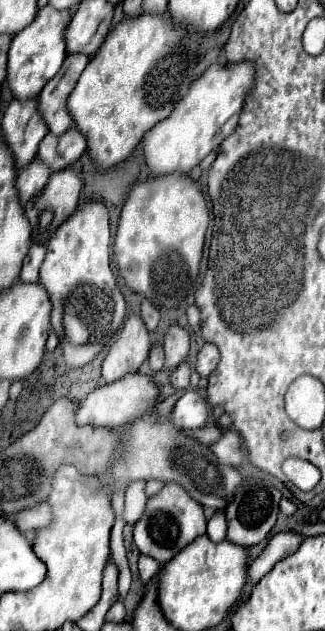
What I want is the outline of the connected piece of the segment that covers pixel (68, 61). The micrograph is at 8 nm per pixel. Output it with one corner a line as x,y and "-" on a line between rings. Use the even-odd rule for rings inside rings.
67,55
59,73
43,87
39,95
39,111
49,125
49,131
55,135
65,133
73,125
73,119
67,113
67,97
77,85
77,79
87,67
87,63
87,55

